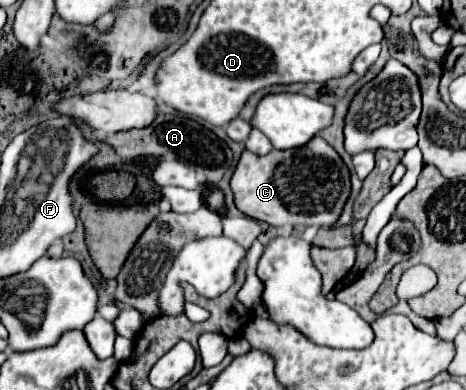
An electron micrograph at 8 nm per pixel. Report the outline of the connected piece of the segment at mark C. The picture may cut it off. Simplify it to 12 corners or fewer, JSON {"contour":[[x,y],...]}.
{"contour":[[318,136],[244,150],[236,206],[276,228],[332,228],[350,170]]}

